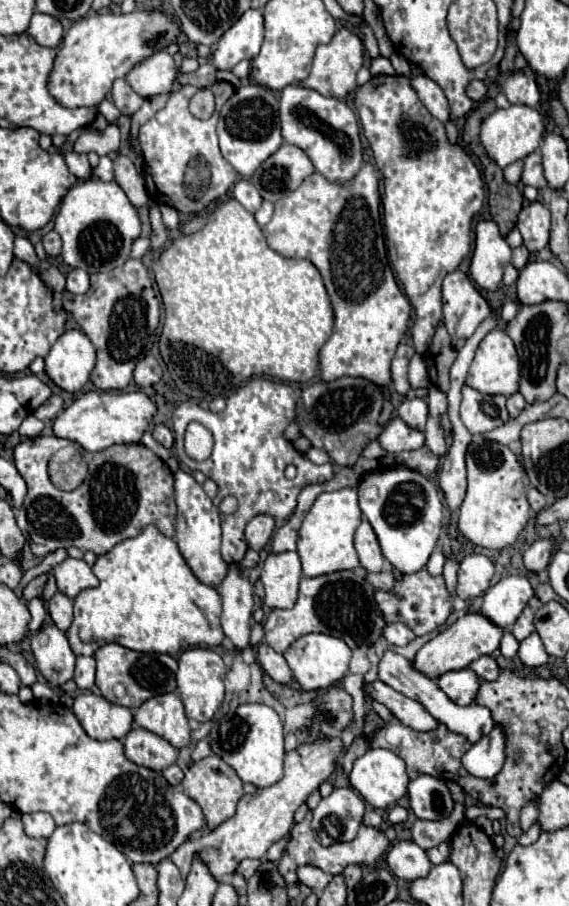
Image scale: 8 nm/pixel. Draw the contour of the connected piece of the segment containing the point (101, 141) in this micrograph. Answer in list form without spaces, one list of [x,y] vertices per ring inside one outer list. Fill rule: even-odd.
[[[107,125],[105,131],[85,131],[77,137],[73,143],[75,153],[91,153],[107,155],[111,151],[119,151],[121,145],[121,133],[117,125]]]

